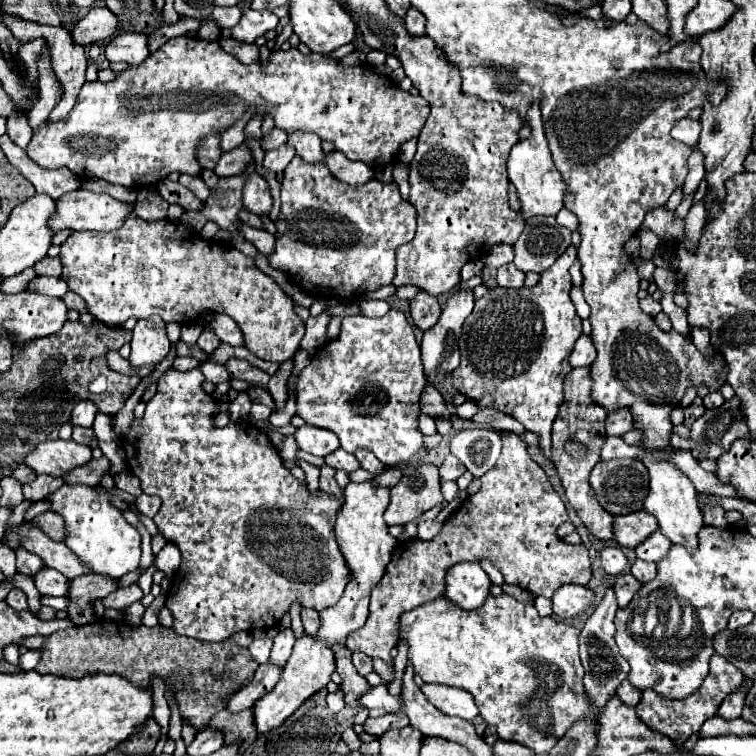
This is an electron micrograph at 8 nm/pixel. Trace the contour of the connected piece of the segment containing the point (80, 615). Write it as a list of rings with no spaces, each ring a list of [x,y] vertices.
[[[88,574],[88,576],[78,576],[74,580],[70,580],[70,620],[78,626],[82,624],[90,624],[94,618],[92,610],[90,610],[90,602],[96,598],[104,598],[110,592],[114,592],[118,588],[118,580],[108,580],[108,576],[96,576],[96,574]]]

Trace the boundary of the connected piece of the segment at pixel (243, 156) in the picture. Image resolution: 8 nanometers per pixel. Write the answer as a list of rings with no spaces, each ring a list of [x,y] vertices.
[[[240,144],[238,148],[230,150],[230,152],[224,152],[214,168],[214,172],[224,178],[224,176],[234,176],[234,174],[240,174],[244,172],[244,168],[254,160],[252,156],[252,150],[246,146],[246,144]]]

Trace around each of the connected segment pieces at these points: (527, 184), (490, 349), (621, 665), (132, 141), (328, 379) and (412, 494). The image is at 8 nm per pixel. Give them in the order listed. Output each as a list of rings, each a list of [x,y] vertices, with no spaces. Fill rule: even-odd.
[[[532,104],[532,108],[528,110],[528,122],[532,126],[532,134],[526,140],[514,144],[508,158],[508,176],[510,182],[516,186],[520,200],[520,214],[524,220],[532,216],[556,216],[564,208],[564,196],[568,188],[568,184],[564,184],[564,178],[560,176],[560,170],[552,162],[538,104]]]
[[[570,246],[566,252],[548,268],[542,272],[540,282],[532,288],[492,288],[488,290],[480,300],[476,300],[476,306],[472,314],[464,322],[464,332],[460,336],[460,356],[462,362],[458,370],[452,372],[454,388],[462,392],[466,398],[476,400],[480,406],[496,406],[498,410],[514,416],[518,422],[524,424],[526,430],[540,434],[540,448],[546,456],[550,456],[550,432],[552,422],[558,414],[558,406],[564,400],[562,394],[562,382],[566,374],[572,370],[568,364],[568,356],[572,354],[574,342],[582,334],[582,320],[574,310],[574,304],[570,300],[572,290],[572,278],[570,278],[570,266],[576,262],[576,248]]]
[[[608,586],[604,598],[600,600],[600,604],[596,606],[594,614],[588,618],[588,622],[580,634],[580,660],[582,660],[582,666],[586,668],[584,686],[586,686],[586,692],[590,694],[590,698],[594,700],[596,706],[604,706],[616,694],[618,684],[626,678],[626,674],[630,670],[628,662],[620,656],[618,646],[614,642],[616,610],[618,610],[618,604],[616,604],[616,596],[614,596],[614,588]]]
[[[178,36],[178,38],[170,38],[164,46],[160,46],[156,52],[152,52],[144,64],[138,64],[136,68],[128,68],[120,74],[116,74],[116,78],[112,82],[100,82],[100,80],[94,80],[94,82],[86,82],[78,94],[78,100],[74,104],[74,108],[70,110],[70,114],[62,120],[62,122],[44,122],[32,136],[32,142],[30,146],[26,148],[28,156],[44,166],[44,168],[60,168],[60,166],[68,166],[78,178],[102,178],[110,184],[120,184],[120,186],[126,186],[126,188],[138,188],[140,184],[142,186],[150,186],[150,184],[156,184],[160,180],[164,180],[170,172],[184,172],[184,174],[190,174],[190,176],[200,176],[202,168],[196,160],[196,152],[200,148],[200,142],[210,136],[210,134],[220,134],[224,130],[228,130],[230,126],[236,124],[236,120],[240,120],[248,110],[254,110],[254,116],[272,116],[274,118],[274,126],[284,130],[286,134],[294,134],[294,132],[312,132],[312,134],[318,134],[322,140],[328,140],[336,146],[336,150],[340,150],[342,154],[346,154],[350,160],[358,160],[358,162],[364,162],[368,168],[380,168],[380,166],[386,166],[390,162],[396,160],[398,152],[400,152],[400,146],[404,142],[408,142],[410,138],[416,138],[422,130],[422,126],[426,124],[428,120],[428,114],[430,114],[430,106],[428,102],[422,98],[422,96],[412,96],[410,92],[406,90],[400,90],[398,86],[394,84],[386,84],[386,76],[378,74],[374,66],[368,66],[368,64],[360,64],[360,66],[348,66],[344,68],[340,64],[340,60],[332,58],[332,56],[324,56],[324,54],[316,54],[316,52],[310,52],[310,54],[302,54],[298,48],[290,48],[290,50],[272,50],[270,52],[270,58],[268,58],[268,64],[262,66],[260,60],[256,60],[254,64],[242,64],[240,60],[236,60],[232,54],[224,52],[220,48],[218,42],[208,42],[208,40],[202,40],[198,36],[194,38],[188,38],[188,36]]]
[[[390,310],[382,318],[368,316],[344,316],[342,332],[336,340],[320,348],[312,362],[300,372],[296,384],[298,410],[306,424],[332,430],[340,438],[340,446],[354,454],[358,448],[366,448],[388,466],[398,466],[412,460],[424,446],[424,434],[418,430],[420,420],[420,394],[426,386],[426,378],[420,362],[420,346],[414,336],[414,328],[402,310]]]
[[[424,464],[414,474],[402,476],[402,480],[390,488],[390,504],[384,512],[384,520],[386,524],[404,526],[438,506],[442,500],[438,468]]]

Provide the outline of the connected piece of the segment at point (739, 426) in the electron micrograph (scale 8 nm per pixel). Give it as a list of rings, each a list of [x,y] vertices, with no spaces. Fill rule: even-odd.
[[[732,398],[720,408],[706,410],[690,430],[690,440],[672,434],[670,444],[674,448],[692,450],[694,458],[700,456],[716,460],[730,448],[734,440],[748,436],[748,422],[744,420],[744,412],[740,412],[740,400]]]

